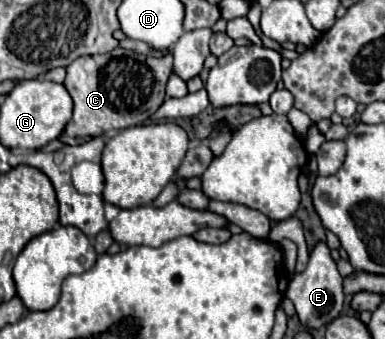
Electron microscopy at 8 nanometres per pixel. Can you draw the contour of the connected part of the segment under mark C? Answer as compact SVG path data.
M123 47L103 55L85 55L67 67L65 89L73 97L73 123L81 137L97 137L109 129L127 129L147 123L165 99L165 83L171 75L171 55L147 57Z

